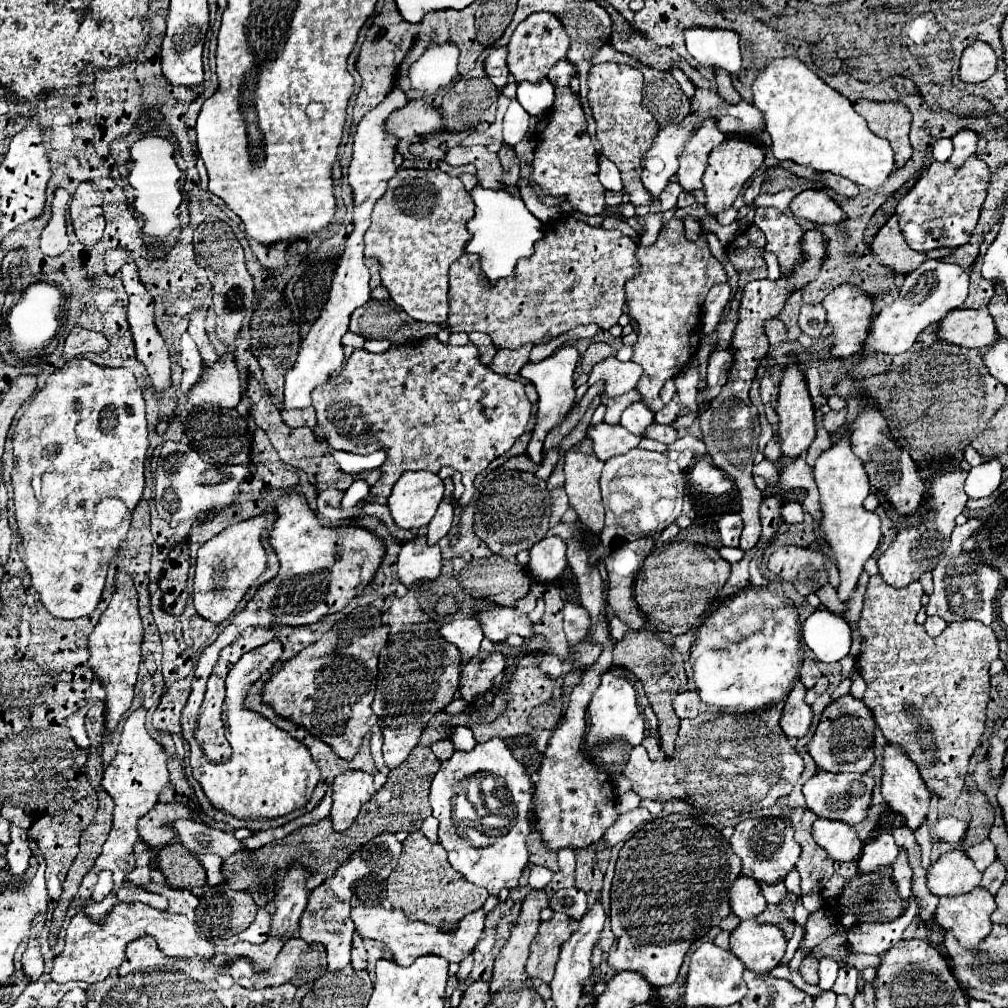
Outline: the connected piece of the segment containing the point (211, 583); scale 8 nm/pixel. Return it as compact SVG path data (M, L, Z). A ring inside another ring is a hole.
M256 515L226 527L200 547L194 573L194 607L198 615L222 623L238 607L252 583L268 569L268 555L262 547L264 527L266 515Z

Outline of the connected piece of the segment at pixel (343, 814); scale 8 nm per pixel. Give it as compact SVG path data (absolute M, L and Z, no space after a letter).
M348 771L340 773L334 779L334 805L330 811L330 819L336 831L344 831L358 817L360 807L376 793L374 775L366 771Z

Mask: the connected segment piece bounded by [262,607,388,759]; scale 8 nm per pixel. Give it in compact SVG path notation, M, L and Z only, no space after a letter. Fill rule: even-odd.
M356 607L322 639L288 659L262 689L262 699L270 703L280 717L288 717L306 727L344 759L356 755L362 737L376 725L370 705L376 691L378 653L386 645L388 629L386 625L368 621L372 619L364 619L364 609Z

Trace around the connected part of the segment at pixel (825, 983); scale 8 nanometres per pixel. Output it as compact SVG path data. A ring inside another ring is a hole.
M820 957L820 967L818 967L818 975L820 975L820 989L832 989L836 977L838 977L838 969L842 967L840 961L836 961L834 957Z

